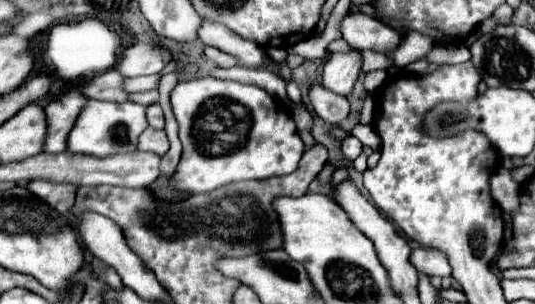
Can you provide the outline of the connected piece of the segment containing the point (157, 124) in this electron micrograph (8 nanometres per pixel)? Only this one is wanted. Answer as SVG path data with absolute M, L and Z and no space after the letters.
M152 104L152 106L148 106L148 122L150 122L152 128L156 128L156 130L164 130L164 114L162 114L160 104Z

